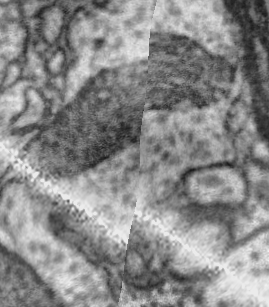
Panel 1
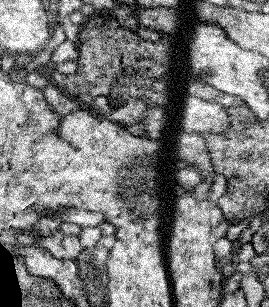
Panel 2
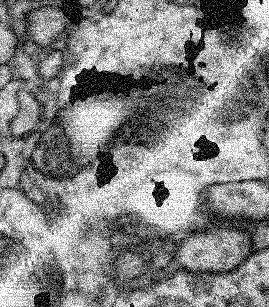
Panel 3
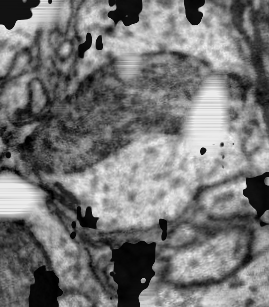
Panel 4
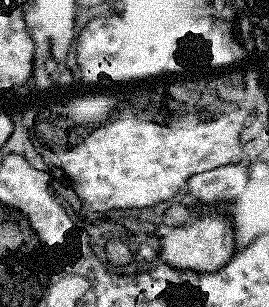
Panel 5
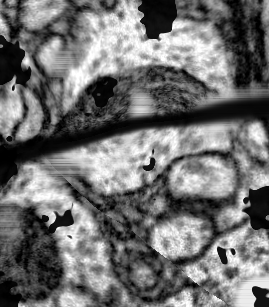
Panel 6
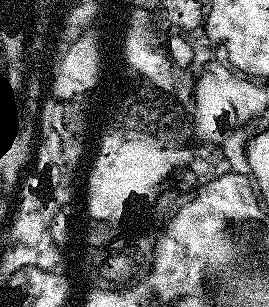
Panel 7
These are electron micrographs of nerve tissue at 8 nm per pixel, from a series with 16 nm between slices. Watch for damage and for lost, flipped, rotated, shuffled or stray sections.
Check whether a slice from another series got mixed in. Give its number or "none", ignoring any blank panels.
2

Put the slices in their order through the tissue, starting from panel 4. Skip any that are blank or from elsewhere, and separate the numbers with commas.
4, 5, 1, 3, 6, 7

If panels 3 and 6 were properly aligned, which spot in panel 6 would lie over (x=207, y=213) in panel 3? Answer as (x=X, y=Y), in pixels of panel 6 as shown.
(x=166, y=194)

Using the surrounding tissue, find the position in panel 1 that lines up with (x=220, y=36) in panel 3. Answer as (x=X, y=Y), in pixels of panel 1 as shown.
(x=228, y=15)

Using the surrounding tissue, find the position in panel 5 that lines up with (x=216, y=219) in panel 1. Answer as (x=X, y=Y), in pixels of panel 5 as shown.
(x=217, y=218)

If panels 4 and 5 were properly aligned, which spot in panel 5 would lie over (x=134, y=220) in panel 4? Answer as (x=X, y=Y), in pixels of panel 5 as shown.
(x=129, y=197)

